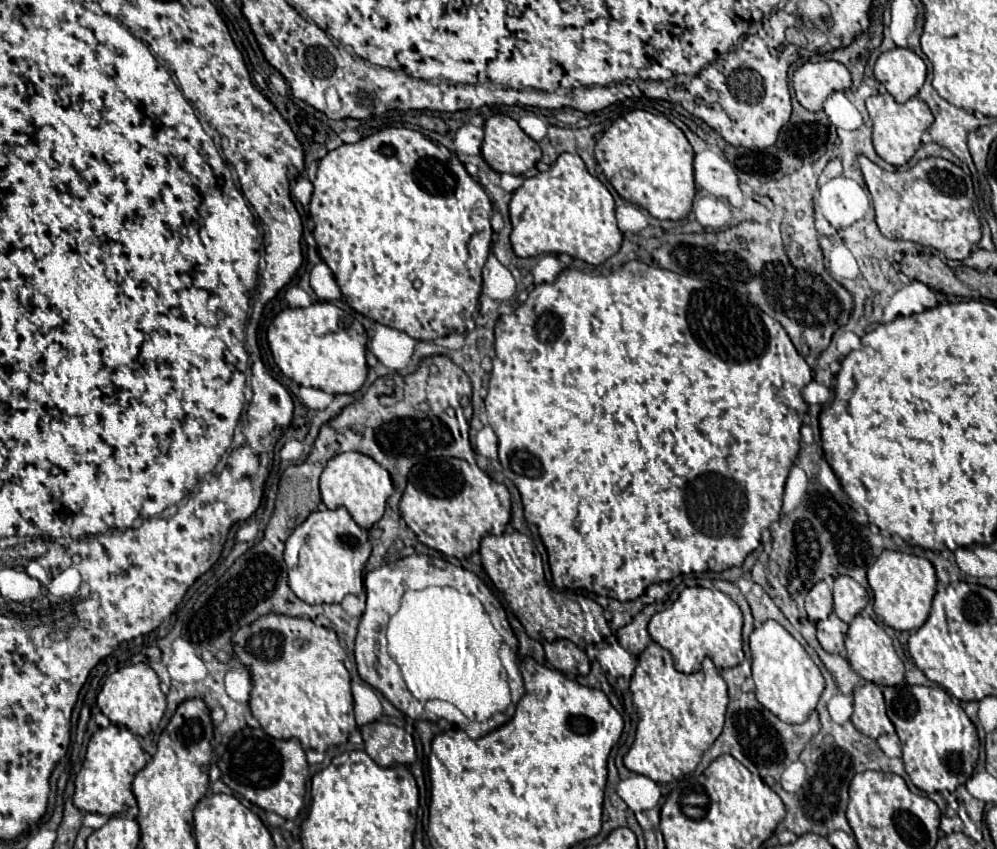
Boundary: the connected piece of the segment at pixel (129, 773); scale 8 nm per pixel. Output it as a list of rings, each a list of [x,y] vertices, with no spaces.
[[[110,724],[108,728],[100,728],[92,734],[86,750],[86,760],[82,770],[76,776],[76,794],[74,806],[84,812],[96,812],[104,816],[124,814],[128,808],[136,806],[136,798],[132,794],[132,780],[136,772],[146,766],[146,754],[138,744],[138,738],[124,726]]]

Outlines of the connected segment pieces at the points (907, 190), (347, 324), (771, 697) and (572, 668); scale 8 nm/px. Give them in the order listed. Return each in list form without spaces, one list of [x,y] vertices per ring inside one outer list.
[[[858,156],[858,166],[864,176],[864,182],[868,186],[868,192],[872,196],[874,208],[876,208],[876,224],[886,238],[898,238],[898,240],[910,240],[922,246],[932,246],[940,250],[950,260],[964,260],[972,254],[972,250],[980,242],[980,222],[974,214],[972,202],[974,202],[974,188],[972,178],[964,174],[964,170],[944,158],[924,158],[910,170],[896,170],[886,172],[874,162],[870,162],[866,156]]]
[[[314,302],[308,308],[284,308],[280,314],[276,314],[272,324],[268,326],[266,336],[268,336],[274,362],[278,364],[282,374],[286,374],[292,382],[300,386],[318,388],[328,394],[352,394],[366,382],[368,336],[364,332],[364,326],[352,314],[340,310],[338,306],[330,302]]]
[[[766,620],[750,634],[752,678],[756,682],[756,700],[786,724],[802,724],[816,708],[824,692],[820,668],[812,662],[804,646],[792,638],[776,620]]]
[[[570,640],[544,642],[544,652],[546,652],[546,660],[562,674],[586,676],[590,672],[590,660],[586,658],[584,650],[580,650]]]

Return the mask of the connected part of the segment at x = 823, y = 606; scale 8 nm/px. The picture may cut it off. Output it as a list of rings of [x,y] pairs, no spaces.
[[[822,580],[812,586],[806,596],[806,612],[810,620],[824,620],[832,612],[832,588]]]

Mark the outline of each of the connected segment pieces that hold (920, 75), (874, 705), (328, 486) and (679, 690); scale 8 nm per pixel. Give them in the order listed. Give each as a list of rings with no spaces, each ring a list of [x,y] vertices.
[[[892,48],[878,56],[874,74],[896,102],[906,102],[922,88],[926,80],[926,64],[910,48]]]
[[[872,682],[854,688],[854,714],[850,720],[858,732],[874,740],[882,734],[894,734],[894,726],[886,716],[882,688]]]
[[[344,452],[334,456],[326,464],[320,476],[320,494],[326,508],[330,510],[336,510],[340,506],[348,508],[356,524],[366,530],[382,518],[386,500],[390,498],[392,492],[394,492],[394,486],[392,486],[390,474],[380,464],[376,464],[370,456],[364,456],[360,452]]]
[[[652,642],[640,654],[638,666],[632,674],[630,692],[640,722],[634,744],[624,756],[624,766],[630,772],[652,778],[654,782],[670,782],[690,774],[724,726],[728,690],[714,662],[706,658],[700,672],[682,674],[672,666],[672,654]]]

